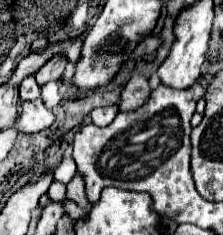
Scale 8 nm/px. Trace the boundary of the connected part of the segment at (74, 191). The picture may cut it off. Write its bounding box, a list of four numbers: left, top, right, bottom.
[67,175,89,207]

